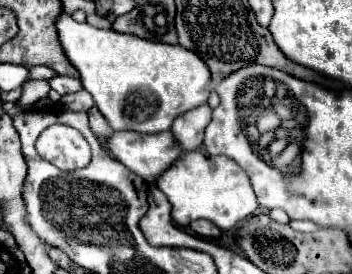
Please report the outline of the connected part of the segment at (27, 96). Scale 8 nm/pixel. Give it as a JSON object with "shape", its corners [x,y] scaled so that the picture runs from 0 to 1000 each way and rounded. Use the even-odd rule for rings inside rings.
{"shape":[[[97,292],[97,299],[80,299],[80,307],[68,314],[68,343],[63,343],[63,358],[45,372],[45,401],[57,401],[63,380],[68,380],[68,387],[74,387],[74,380],[80,380],[80,387],[102,380],[108,365],[131,358],[136,336],[142,336],[142,321],[136,321],[136,292]]]}

